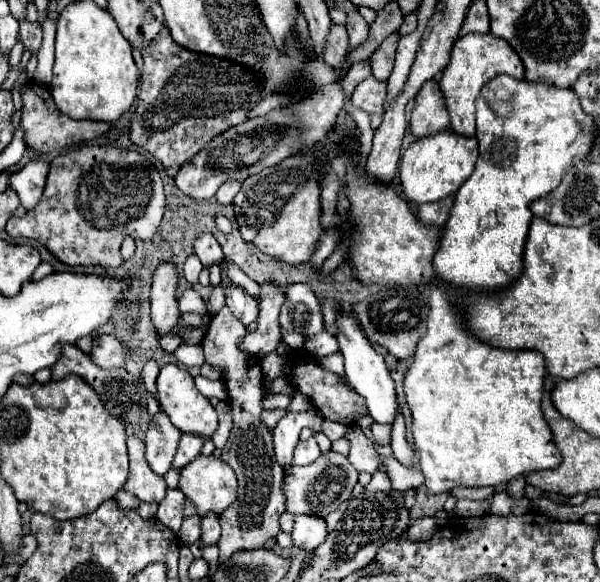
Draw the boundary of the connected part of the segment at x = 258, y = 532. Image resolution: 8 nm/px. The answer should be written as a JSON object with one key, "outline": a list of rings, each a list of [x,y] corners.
{"outline":[[[222,307],[218,315],[212,317],[210,329],[202,341],[206,363],[220,369],[228,387],[228,399],[232,405],[234,427],[226,447],[222,449],[222,461],[228,463],[238,479],[238,497],[230,509],[220,515],[222,535],[218,539],[220,561],[228,561],[236,551],[242,549],[260,549],[264,543],[278,535],[280,523],[278,517],[286,507],[282,495],[284,469],[274,457],[272,431],[260,421],[262,413],[262,367],[250,361],[250,355],[238,349],[238,339],[246,335],[246,327],[230,313],[228,307]]]}

